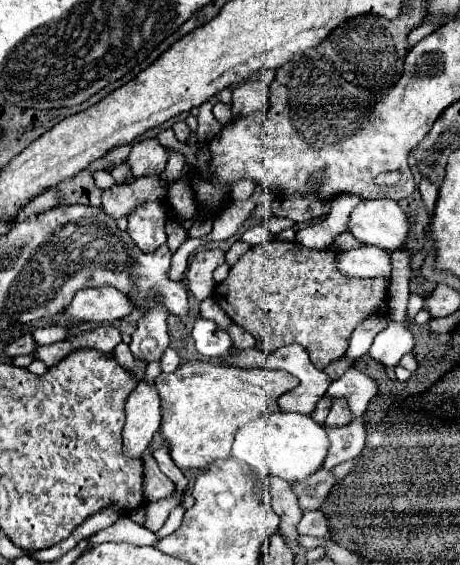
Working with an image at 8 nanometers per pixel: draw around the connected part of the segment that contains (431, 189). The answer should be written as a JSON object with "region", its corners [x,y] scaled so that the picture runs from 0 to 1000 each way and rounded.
{"region":[[[922,312],[917,322],[913,322],[913,329],[909,329],[909,336],[913,336],[917,354],[926,361],[926,372],[939,372],[943,368],[943,358],[948,358],[948,347],[952,347],[952,326]]]}

